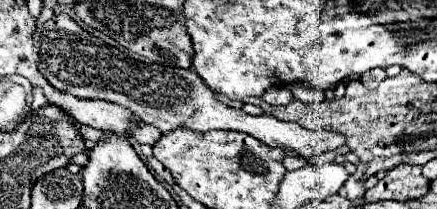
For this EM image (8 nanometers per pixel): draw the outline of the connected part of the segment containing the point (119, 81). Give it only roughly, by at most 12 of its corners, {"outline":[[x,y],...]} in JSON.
{"outline":[[68,17],[44,35],[54,89],[104,99],[162,133],[242,131],[304,159],[346,137],[214,99],[196,71],[140,63]]}

